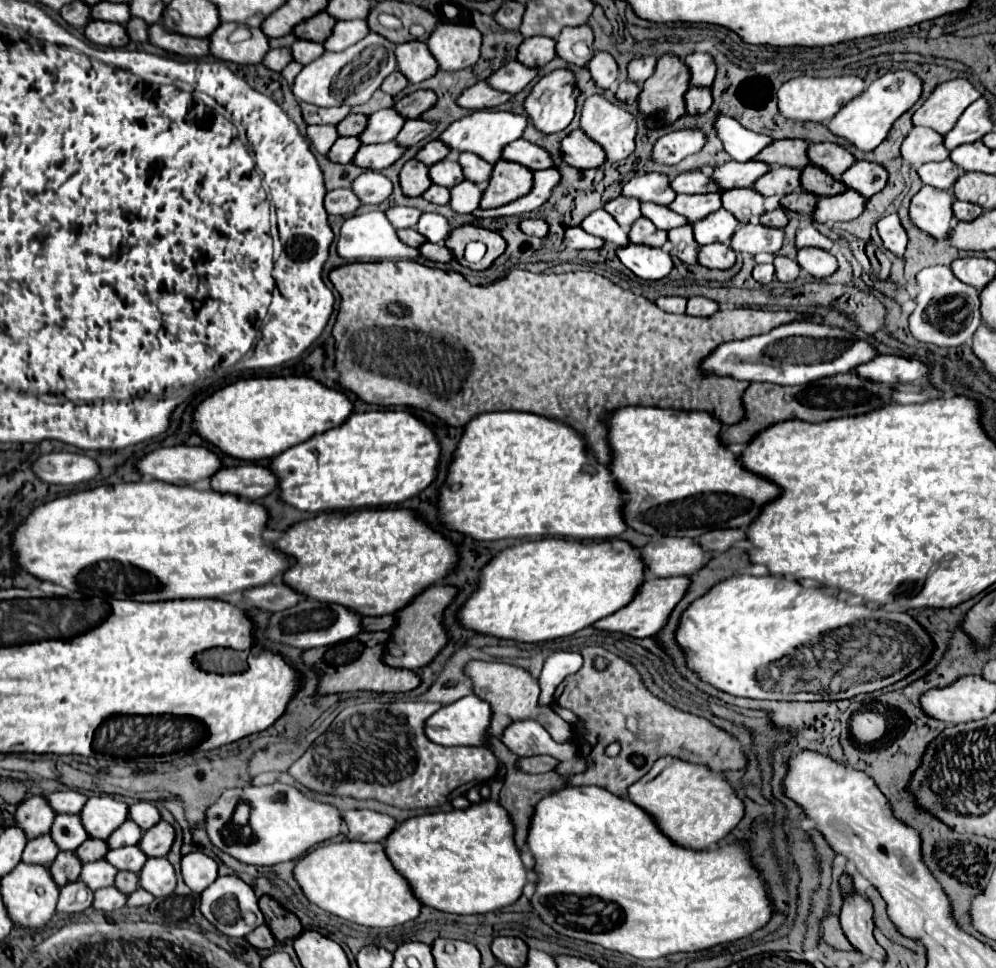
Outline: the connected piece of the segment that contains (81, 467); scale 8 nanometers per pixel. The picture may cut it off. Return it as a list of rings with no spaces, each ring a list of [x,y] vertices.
[[[52,452],[52,454],[40,456],[32,464],[32,470],[40,480],[48,484],[78,484],[98,476],[100,466],[84,454]]]

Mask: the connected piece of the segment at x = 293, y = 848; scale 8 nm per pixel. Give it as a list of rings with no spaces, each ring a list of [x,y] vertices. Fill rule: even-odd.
[[[274,782],[270,786],[246,786],[242,790],[226,790],[222,798],[218,798],[210,812],[206,812],[206,832],[214,846],[224,850],[226,854],[238,858],[244,864],[258,864],[258,866],[272,866],[278,862],[298,860],[304,856],[314,844],[326,842],[346,830],[344,818],[340,810],[328,802],[320,802],[314,798],[304,796],[298,788]],[[238,802],[250,804],[250,820],[248,826],[252,828],[252,836],[248,844],[242,842],[228,842],[224,836],[224,826],[230,824],[234,808]]]

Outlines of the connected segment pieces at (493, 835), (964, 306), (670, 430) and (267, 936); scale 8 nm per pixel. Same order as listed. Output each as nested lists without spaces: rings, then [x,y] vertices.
[[[504,778],[492,779],[488,800],[470,804],[466,810],[422,814],[402,822],[394,834],[390,834],[390,840],[384,842],[390,862],[394,862],[394,868],[408,878],[422,904],[450,914],[486,914],[510,906],[520,898],[528,884],[528,868],[520,860],[520,850],[514,844],[514,824],[510,814],[500,806],[499,792],[503,782]]]
[[[930,266],[918,276],[920,294],[916,298],[916,310],[910,314],[910,332],[916,340],[936,346],[960,346],[970,342],[980,324],[980,290],[960,282],[950,266]]]
[[[630,406],[630,408],[616,410],[608,416],[608,430],[610,430],[608,440],[610,440],[610,446],[614,450],[612,470],[614,470],[614,476],[618,478],[618,484],[622,484],[622,490],[628,494],[628,502],[624,506],[624,518],[626,518],[626,524],[630,528],[634,528],[642,534],[648,534],[648,536],[680,536],[680,538],[686,536],[686,538],[698,540],[698,536],[702,536],[704,532],[714,530],[714,528],[742,528],[742,530],[748,530],[748,526],[758,518],[762,508],[782,494],[782,488],[778,484],[746,470],[740,462],[740,456],[730,452],[722,444],[724,424],[718,418],[714,418],[714,414],[710,414],[710,412],[696,412],[696,410],[686,412],[686,410],[664,410],[664,408],[650,408],[650,406]]]
[[[266,924],[254,928],[254,930],[246,936],[246,940],[248,940],[254,948],[266,948],[266,950],[270,950],[270,948],[276,946],[276,938],[272,936],[272,932],[270,932],[270,928],[268,928]]]

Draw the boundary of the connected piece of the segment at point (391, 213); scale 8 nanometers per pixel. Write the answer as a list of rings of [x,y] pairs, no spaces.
[[[394,206],[394,208],[386,210],[386,216],[390,218],[390,222],[396,230],[414,228],[418,224],[418,218],[422,216],[422,210],[410,208],[410,206]]]

